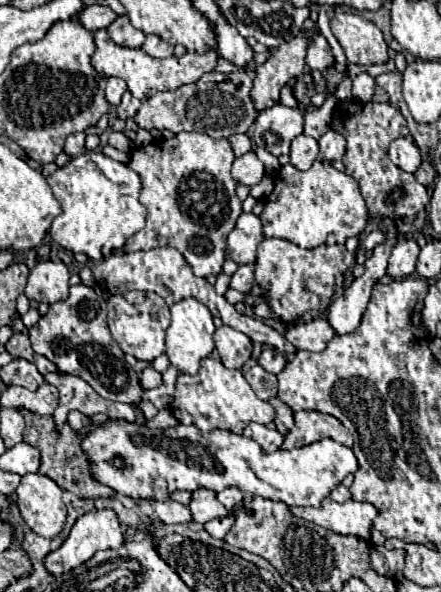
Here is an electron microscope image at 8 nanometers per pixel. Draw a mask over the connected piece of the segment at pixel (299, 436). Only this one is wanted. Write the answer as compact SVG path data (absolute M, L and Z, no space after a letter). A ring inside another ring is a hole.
M297 411L295 413L297 425L285 435L281 449L297 449L311 443L311 437L331 437L337 443L347 447L353 445L353 435L331 415L321 415L317 411Z

